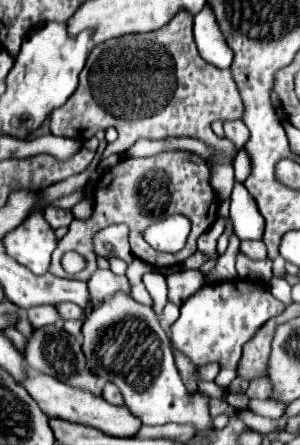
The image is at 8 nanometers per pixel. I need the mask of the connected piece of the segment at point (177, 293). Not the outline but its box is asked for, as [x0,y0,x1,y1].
[166,271,202,305]

